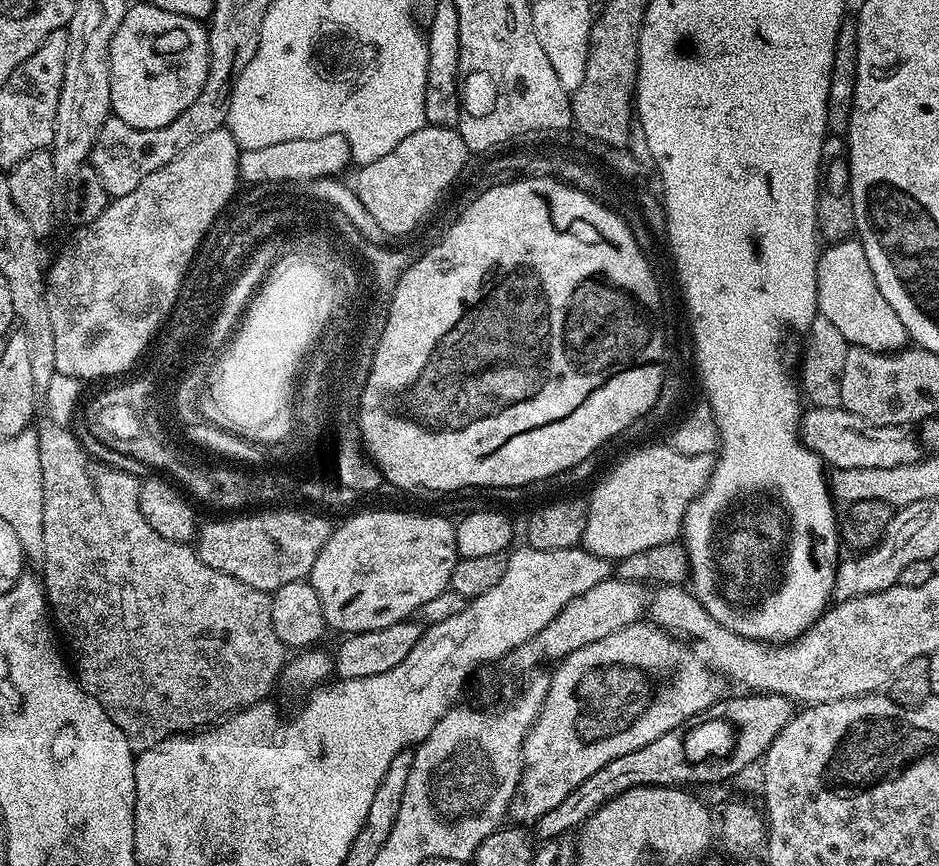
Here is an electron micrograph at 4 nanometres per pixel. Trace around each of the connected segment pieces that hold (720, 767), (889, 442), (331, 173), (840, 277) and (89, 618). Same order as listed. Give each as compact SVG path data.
M747 694L721 698L707 712L693 716L689 723L662 734L662 738L654 738L650 746L622 754L622 758L614 758L602 770L590 774L578 790L566 794L554 810L546 810L546 814L534 821L537 841L559 840L563 832L579 829L610 798L631 788L651 784L656 788L720 784L750 767L755 760L757 763L793 715L794 704L787 696Z
M809 407L801 415L798 435L815 456L825 465L835 468L854 467L896 467L908 463L918 463L922 459L922 444L904 426L878 426L850 414L845 408Z
M326 134L322 138L294 138L290 142L274 142L274 146L241 151L240 179L245 185L253 186L336 178L347 164L352 163L352 151L342 134Z
M849 238L829 243L828 248L819 253L816 261L816 306L819 315L830 318L830 322L842 333L849 345L865 348L871 352L898 352L909 343L910 337L906 326L902 326L902 318L894 314L890 302L882 298L882 290L878 290L878 282L874 282L874 270L870 270L870 262L866 262L866 250L859 239Z
M51 418L45 419L45 424L39 425L38 455L41 458L42 466L42 498L44 506L42 508L42 546L44 547L44 562L42 565L42 583L44 591L48 597L48 607L50 609L51 619L54 621L55 627L58 629L59 635L68 639L68 644L72 647L72 660L74 665L74 675L79 680L81 686L98 702L98 706L102 706L102 710L106 710L106 714L110 718L110 722L114 722L114 726L118 726L118 730L122 730L122 734L126 734L126 738L137 749L153 748L156 744L170 739L172 736L181 734L191 734L197 730L203 730L213 724L219 724L221 720L232 715L233 712L248 708L251 704L258 704L269 699L268 696L272 692L272 687L277 687L281 672L284 671L286 663L286 649L283 642L278 638L278 634L274 634L274 622L270 618L270 610L272 609L272 597L269 593L262 590L254 590L254 586L246 586L246 582L238 582L238 578L230 578L230 574L222 574L218 570L214 570L210 566L206 566L206 562L202 562L199 555L195 551L190 550L191 547L187 543L176 543L162 538L150 526L150 522L143 517L142 510L139 506L139 494L141 481L135 480L128 472L119 472L116 468L107 468L100 460L95 460L86 449L80 445L80 440L74 433L68 429L61 421Z

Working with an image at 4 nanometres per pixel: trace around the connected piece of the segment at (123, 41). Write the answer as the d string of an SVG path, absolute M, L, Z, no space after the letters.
M129 10L122 18L122 26L112 39L110 46L110 102L111 115L142 130L154 130L174 122L182 110L186 110L198 98L206 82L206 28L203 23L191 20L188 16L152 14L137 16Z

